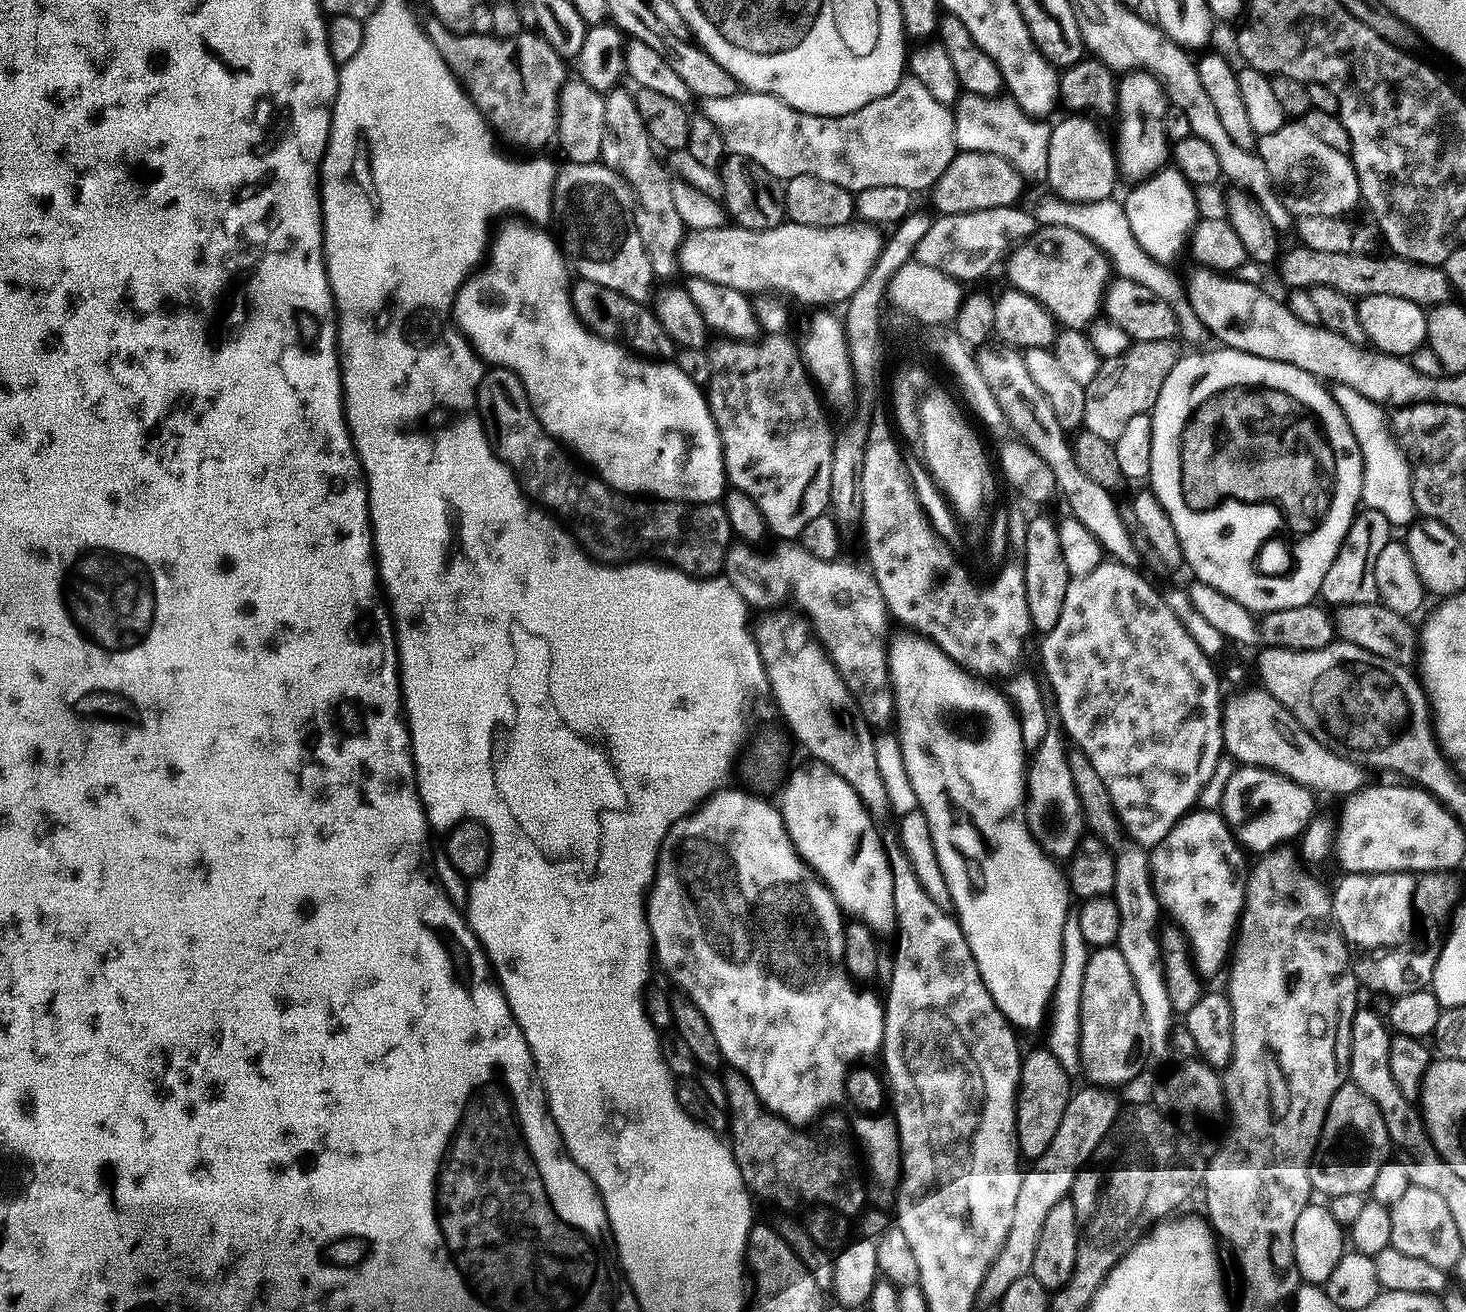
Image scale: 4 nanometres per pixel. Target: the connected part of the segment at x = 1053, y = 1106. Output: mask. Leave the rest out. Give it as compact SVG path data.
M1047 1047L1036 1048L1021 1059L1020 1083L1016 1086L1016 1147L1021 1157L1046 1154L1046 1146L1054 1142L1058 1122L1074 1091L1074 1084L1068 1080L1071 1080L1069 1072Z

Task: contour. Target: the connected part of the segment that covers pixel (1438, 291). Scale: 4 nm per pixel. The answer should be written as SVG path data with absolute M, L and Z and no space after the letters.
M1295 246L1289 252L1281 251L1278 256L1280 264L1279 279L1289 289L1312 288L1315 284L1326 284L1342 294L1359 298L1374 294L1390 294L1394 298L1406 298L1419 308L1434 308L1438 304L1449 303L1450 285L1443 267L1435 264L1410 262L1401 256L1383 254L1384 256L1363 256L1359 250L1329 254L1323 250L1310 250Z

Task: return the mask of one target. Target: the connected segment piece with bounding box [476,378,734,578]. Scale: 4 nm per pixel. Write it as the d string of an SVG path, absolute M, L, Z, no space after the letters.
M485 378L476 387L476 411L480 413L480 423L484 425L484 432L496 457L515 472L516 479L526 497L531 498L537 505L540 503L542 507L549 508L554 515L561 516L565 520L563 523L567 531L574 537L577 545L593 560L616 566L636 557L651 558L653 561L671 566L678 572L684 572L687 576L716 578L721 575L724 556L734 536L730 522L724 513L723 503L681 504L679 500L629 498L609 488L595 475L572 468L571 462L568 461L569 453L540 427L531 411L521 408L508 397L507 390L496 380Z

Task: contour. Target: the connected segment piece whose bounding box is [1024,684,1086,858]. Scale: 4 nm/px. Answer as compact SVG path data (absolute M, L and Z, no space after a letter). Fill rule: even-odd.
M1047 684L1041 685L1041 698L1047 720L1047 734L1040 747L1035 751L1034 762L1026 770L1026 794L1024 820L1027 822L1031 836L1041 844L1047 854L1054 858L1073 855L1079 845L1079 838L1084 834L1085 822L1083 812L1078 802L1077 792L1074 790L1073 779L1068 766L1068 755L1062 750L1064 736L1062 733L1061 715L1058 714L1057 698ZM1053 810L1056 814L1058 826L1046 828L1048 814Z

